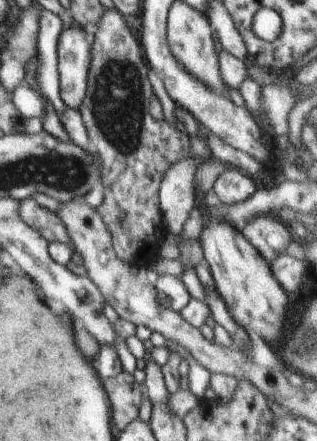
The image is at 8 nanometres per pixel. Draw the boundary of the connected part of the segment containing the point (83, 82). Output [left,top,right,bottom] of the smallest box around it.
[57,25,91,110]

